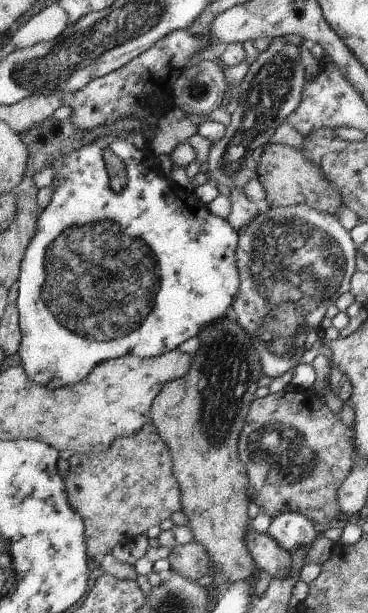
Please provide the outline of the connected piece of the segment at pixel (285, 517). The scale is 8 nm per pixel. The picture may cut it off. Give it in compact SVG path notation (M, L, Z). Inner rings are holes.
M284 512L274 518L267 534L272 536L280 547L293 554L301 546L310 546L320 535L314 524L298 512Z

